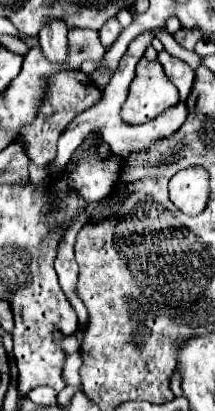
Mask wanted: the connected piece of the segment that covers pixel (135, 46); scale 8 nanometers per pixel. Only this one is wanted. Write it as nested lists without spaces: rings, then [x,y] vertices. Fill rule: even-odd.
[[[141,33],[137,39],[133,39],[131,43],[129,43],[129,49],[127,49],[127,53],[123,55],[123,59],[121,59],[121,63],[119,63],[119,67],[117,67],[117,71],[115,71],[115,75],[111,77],[111,83],[107,85],[107,89],[105,89],[105,93],[103,93],[103,97],[101,97],[101,101],[97,103],[97,105],[93,105],[91,109],[87,109],[85,113],[81,113],[81,115],[77,115],[69,125],[67,125],[67,129],[61,133],[61,137],[59,137],[59,149],[57,149],[57,167],[65,167],[65,163],[71,159],[71,153],[81,145],[81,141],[85,139],[85,135],[87,133],[91,133],[91,131],[101,131],[101,135],[105,137],[105,143],[111,147],[111,151],[115,153],[115,155],[129,155],[131,151],[141,151],[141,149],[147,149],[149,145],[151,145],[151,141],[157,141],[157,139],[163,139],[163,137],[167,137],[167,135],[171,135],[173,131],[177,131],[177,127],[181,127],[183,123],[185,123],[185,117],[187,117],[187,109],[185,109],[185,105],[183,103],[177,103],[175,107],[169,107],[167,111],[163,111],[163,115],[159,115],[157,119],[154,119],[148,123],[142,125],[127,125],[127,123],[123,123],[121,121],[121,117],[119,117],[119,107],[123,105],[123,99],[127,97],[127,89],[129,89],[129,85],[131,85],[131,81],[133,81],[133,75],[135,75],[135,65],[137,65],[137,61],[143,57],[143,53],[145,53],[145,49],[151,45],[151,39],[153,39],[155,35],[153,33]]]

